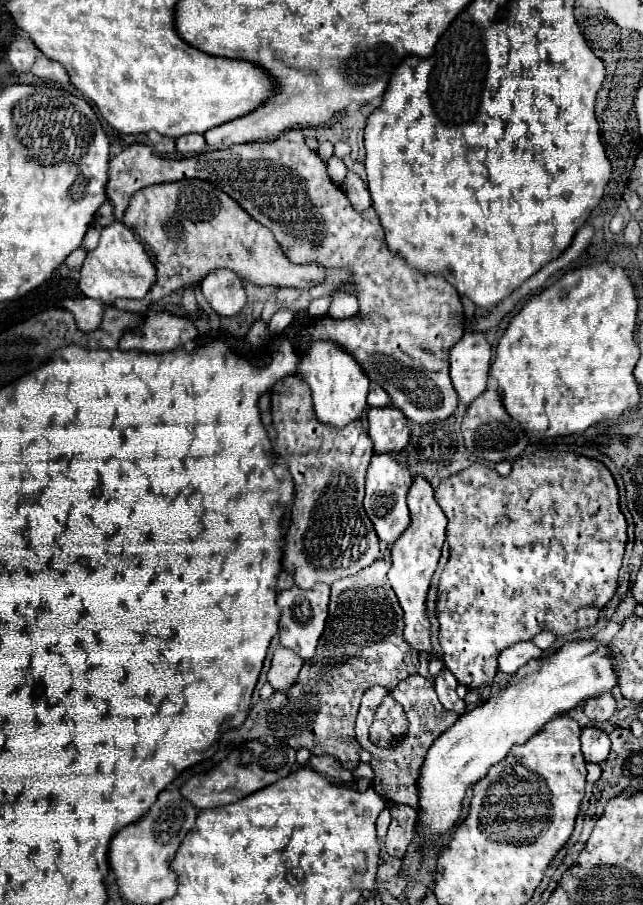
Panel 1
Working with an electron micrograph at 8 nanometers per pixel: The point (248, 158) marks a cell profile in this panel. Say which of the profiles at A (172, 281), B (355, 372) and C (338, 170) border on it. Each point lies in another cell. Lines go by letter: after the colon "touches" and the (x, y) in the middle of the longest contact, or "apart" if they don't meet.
A: touches (238, 205)
B: touches (345, 350)
C: touches (329, 177)

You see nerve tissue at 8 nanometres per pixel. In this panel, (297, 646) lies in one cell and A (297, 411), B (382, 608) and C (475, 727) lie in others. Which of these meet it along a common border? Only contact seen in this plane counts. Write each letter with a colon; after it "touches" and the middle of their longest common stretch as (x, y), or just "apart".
A: touches (301, 587)
B: touches (318, 642)
C: apart

